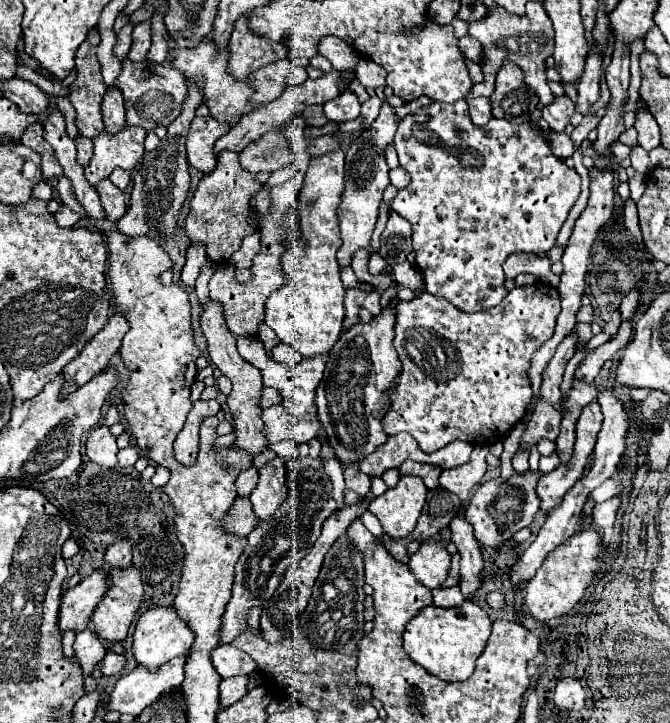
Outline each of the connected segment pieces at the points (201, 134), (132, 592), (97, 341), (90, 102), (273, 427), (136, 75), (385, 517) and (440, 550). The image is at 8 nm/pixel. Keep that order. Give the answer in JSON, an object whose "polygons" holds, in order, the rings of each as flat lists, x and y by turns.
{"polygons":[[[194,117,192,123,190,123,188,137,186,137,188,163,202,173,210,173,216,167,214,143,228,129,230,127,220,125,214,117]],[[136,567,110,569,110,589,90,617,90,627,108,641,122,641,142,601,142,581]],[[112,313,108,323,88,341,78,359,74,359,70,365,64,367,66,383,62,395,68,395,70,391,74,391,74,387,90,381,92,375,102,371,110,363,112,355,120,349,126,329,130,327,130,323,126,321,128,319,122,313]],[[92,27,86,41,76,51,76,79,68,91,68,99,76,109,76,127,84,137,94,137,104,129,100,103,106,83,102,81,100,63,96,59,98,45,100,35,98,29]],[[282,405,264,409,262,421,264,421,262,433,270,445,286,441,286,439,292,441,294,445,308,443,320,431,320,423,316,417,314,419,294,419,290,411,286,411,286,407]],[[130,59,122,61,122,73,116,79,116,85,122,89,124,95,124,107,126,107,126,123,138,125,146,131,152,131,158,125,168,125,172,123,180,111,182,103,186,99,188,87,186,79,180,71,162,67,152,61,142,61,142,63,132,63]],[[406,475,384,495,372,497,368,509,380,519,384,533,398,539,410,535,414,529,414,523,426,503,426,495,428,489,422,479]],[[424,543,408,561,418,581,430,589,442,587,450,569,450,555,442,543]]]}

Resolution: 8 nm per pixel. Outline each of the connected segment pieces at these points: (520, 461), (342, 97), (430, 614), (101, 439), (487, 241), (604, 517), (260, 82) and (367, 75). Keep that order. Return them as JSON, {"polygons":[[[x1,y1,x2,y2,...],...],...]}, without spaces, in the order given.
{"polygons":[[[524,447,516,451,516,455,512,457,512,467,514,471,526,471,528,469,528,451,524,451]],[[344,89,338,97,324,103,324,113,330,121,348,121,356,119,360,115,362,103,358,101,358,95,350,89]],[[464,601,460,607,454,609,428,605,422,607,418,615,408,621,404,631,404,651,414,663,422,665,428,673,444,681,466,681,474,671,474,661,484,651,490,631,490,615,472,601]],[[102,425,94,429,86,441,86,455,90,461,102,465,102,467,114,467,116,465,116,439,110,435,108,427]],[[458,99,454,103,442,103,442,101,432,101,428,107,418,109,410,115,406,115,404,119,400,119,398,123,398,131,394,137,394,147,396,153,400,157,400,167,404,171,410,173,410,185,398,189,396,197,392,199,392,209,402,215,406,221,410,221,412,225,412,245,416,251,416,265,424,275,424,285,426,291,430,291,432,295,440,295,444,299,448,299,450,303,454,303,456,307,460,307,462,311,482,311,482,309,490,309,494,305,498,305,504,297,506,297,506,289,504,285,504,271,502,271,502,263,510,253,546,253,548,249,554,247,556,243,556,235,562,227,562,223,568,219,570,209,574,207,578,195,580,195,580,185,582,179,576,173,576,169,568,167,562,159,554,157,550,147,546,145,546,139,542,135,538,135,530,123,522,123,522,125,514,125,506,119,496,119,492,117,488,121,488,125,484,127,476,127,470,121,468,115,468,105,464,99]],[[612,497,604,503,596,503,594,505,594,511,592,511,592,521,598,529,606,529,606,527,612,527,614,525,614,517,616,517,616,511,618,511,618,505,620,505,620,499,618,497]],[[280,59,276,63,270,63,268,67,260,67,254,71,254,85,256,95,252,101,268,103,270,99,276,99,286,89,286,77,290,73,290,59]],[[360,59,356,65,356,77,364,87,386,87,386,71,382,65,370,61,370,59]]]}

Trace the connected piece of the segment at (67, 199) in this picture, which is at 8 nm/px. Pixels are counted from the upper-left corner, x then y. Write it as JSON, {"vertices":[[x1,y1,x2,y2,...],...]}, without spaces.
{"vertices":[[60,175,56,189,60,191,60,199,62,199,62,203,64,203,64,205,68,205,72,211,80,213,80,217,86,217,86,211,84,211,84,207,78,203,78,199,76,199,76,195,74,195,72,181,70,181,66,175]]}

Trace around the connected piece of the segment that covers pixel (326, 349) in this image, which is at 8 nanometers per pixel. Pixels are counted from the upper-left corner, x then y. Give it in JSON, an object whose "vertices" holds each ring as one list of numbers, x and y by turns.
{"vertices":[[342,149,310,159,310,167,306,171,298,203,290,209,290,213,298,221,298,237,306,241,306,253,304,257,296,257,294,253,286,251,282,259,286,283,278,291,274,291,266,301,266,325,278,335,280,341,296,347,304,359,330,353,342,333,344,285,340,279,340,265,336,261,336,251,342,239,338,235,338,219,334,215,334,211,338,209,338,195,342,195,342,183]]}

